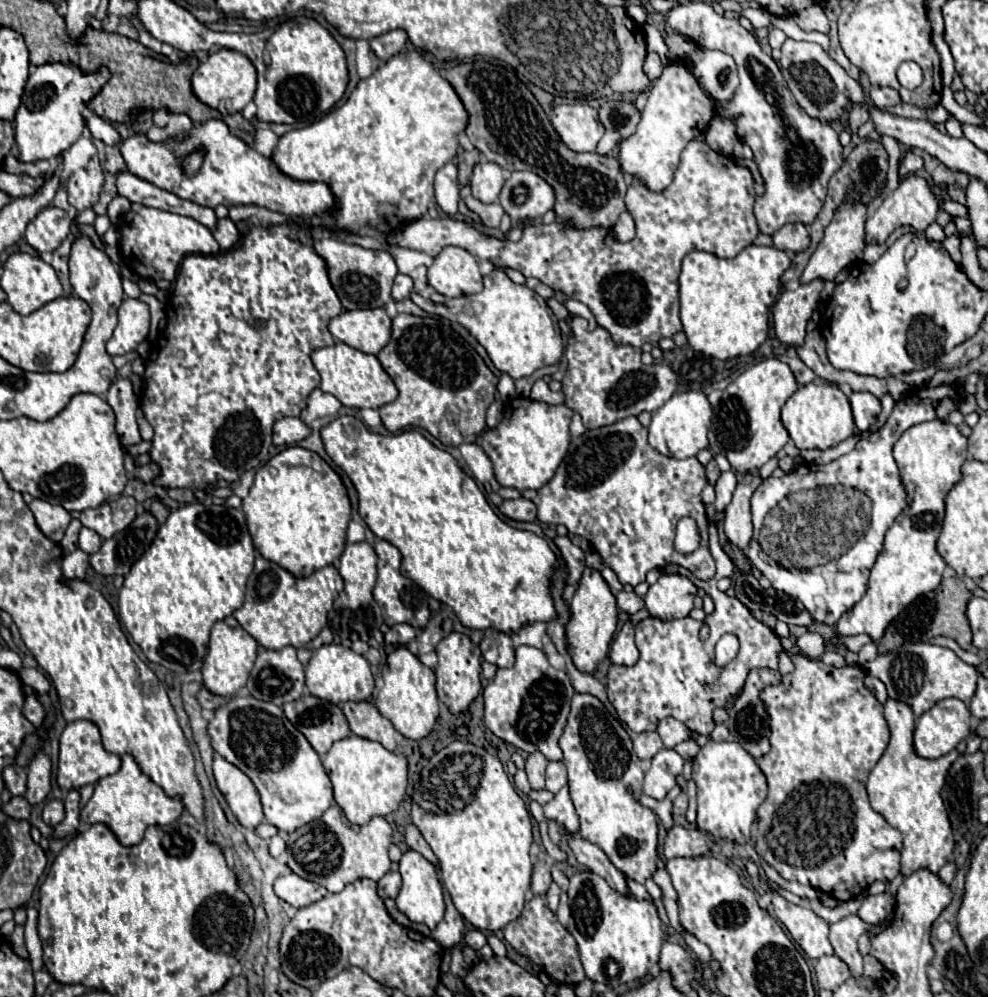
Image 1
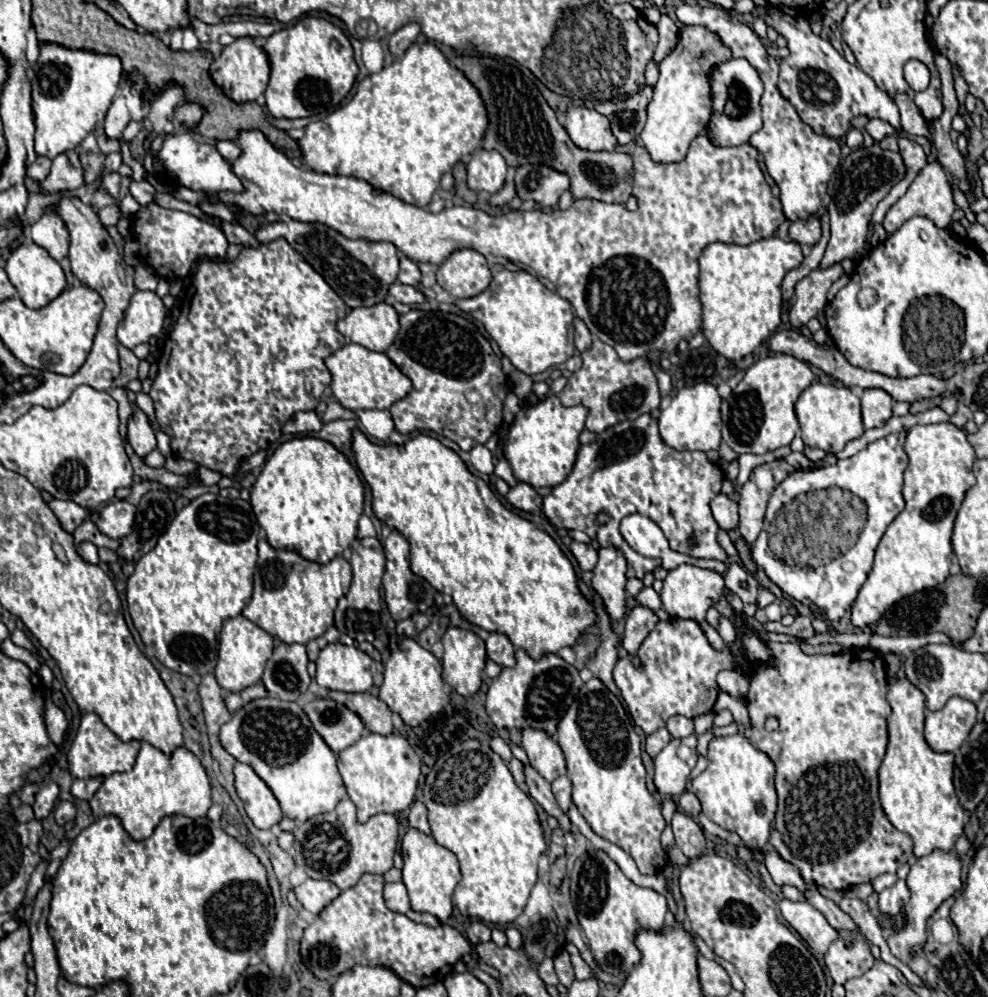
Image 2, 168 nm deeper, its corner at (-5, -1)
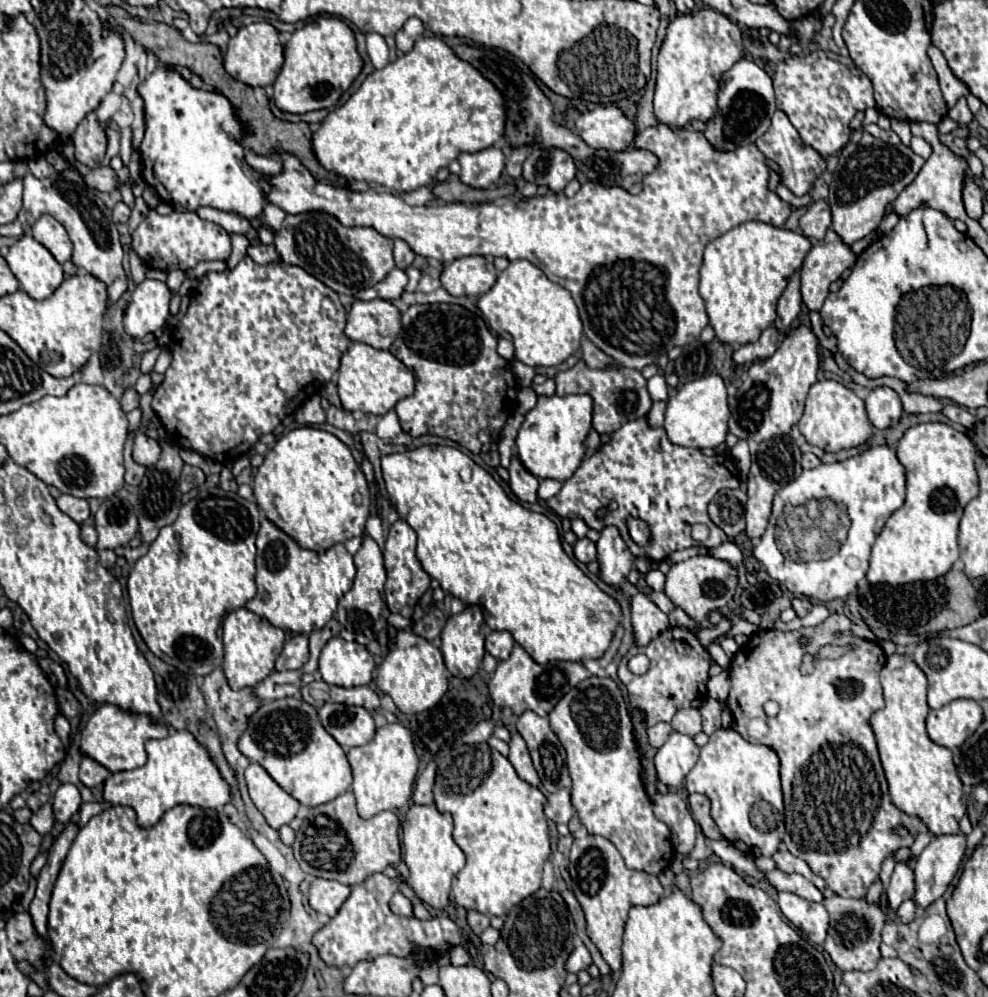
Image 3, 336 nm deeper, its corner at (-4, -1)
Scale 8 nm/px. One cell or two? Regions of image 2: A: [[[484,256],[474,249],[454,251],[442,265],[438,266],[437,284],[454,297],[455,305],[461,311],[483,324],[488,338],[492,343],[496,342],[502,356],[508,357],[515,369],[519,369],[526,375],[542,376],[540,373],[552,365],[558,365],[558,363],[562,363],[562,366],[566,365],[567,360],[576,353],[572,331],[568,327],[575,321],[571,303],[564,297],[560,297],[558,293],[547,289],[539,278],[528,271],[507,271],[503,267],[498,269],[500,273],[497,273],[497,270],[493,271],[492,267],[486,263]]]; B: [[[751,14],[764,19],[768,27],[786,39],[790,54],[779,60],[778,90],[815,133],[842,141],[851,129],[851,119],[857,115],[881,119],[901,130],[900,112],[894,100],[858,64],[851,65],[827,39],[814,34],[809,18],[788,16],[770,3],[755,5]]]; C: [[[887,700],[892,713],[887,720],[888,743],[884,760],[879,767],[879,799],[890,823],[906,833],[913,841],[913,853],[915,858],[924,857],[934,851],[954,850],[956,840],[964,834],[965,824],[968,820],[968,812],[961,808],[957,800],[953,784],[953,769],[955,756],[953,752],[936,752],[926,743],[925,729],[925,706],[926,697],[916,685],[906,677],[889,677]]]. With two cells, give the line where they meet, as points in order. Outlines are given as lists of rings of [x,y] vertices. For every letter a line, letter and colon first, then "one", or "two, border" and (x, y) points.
A: two, border (494, 271), (491, 280), (483, 290), (474, 296), (456, 300)
B: one
C: one

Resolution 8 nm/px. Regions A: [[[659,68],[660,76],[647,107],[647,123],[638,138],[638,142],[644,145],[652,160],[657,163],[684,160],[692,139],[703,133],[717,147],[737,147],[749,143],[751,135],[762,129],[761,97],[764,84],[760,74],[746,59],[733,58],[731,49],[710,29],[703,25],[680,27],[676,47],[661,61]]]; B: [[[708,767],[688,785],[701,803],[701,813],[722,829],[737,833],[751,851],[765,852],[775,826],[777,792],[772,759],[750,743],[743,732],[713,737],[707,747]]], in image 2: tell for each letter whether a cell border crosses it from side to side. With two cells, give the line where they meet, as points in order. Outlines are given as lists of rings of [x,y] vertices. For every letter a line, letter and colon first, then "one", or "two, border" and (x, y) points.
A: two, border (733, 58), (719, 63), (710, 72), (708, 82), (712, 111), (706, 125), (706, 132)
B: one

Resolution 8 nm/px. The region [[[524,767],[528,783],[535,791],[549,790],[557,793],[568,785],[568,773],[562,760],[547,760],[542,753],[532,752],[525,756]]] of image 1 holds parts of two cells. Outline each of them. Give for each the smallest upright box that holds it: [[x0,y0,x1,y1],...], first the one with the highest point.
[[524,752,547,791],[546,760,568,793]]

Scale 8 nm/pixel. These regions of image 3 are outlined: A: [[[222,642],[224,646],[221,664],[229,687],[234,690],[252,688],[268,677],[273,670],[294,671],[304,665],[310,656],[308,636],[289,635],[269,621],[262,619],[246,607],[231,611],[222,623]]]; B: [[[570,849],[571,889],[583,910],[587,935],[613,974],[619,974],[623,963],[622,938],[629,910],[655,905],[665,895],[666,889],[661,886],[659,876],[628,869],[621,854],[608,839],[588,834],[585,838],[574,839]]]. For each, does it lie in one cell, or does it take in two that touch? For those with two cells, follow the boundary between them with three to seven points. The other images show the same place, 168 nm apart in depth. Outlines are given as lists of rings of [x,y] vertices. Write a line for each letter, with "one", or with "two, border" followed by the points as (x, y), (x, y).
A: two, border (287, 636), (274, 662), (274, 669)
B: one

